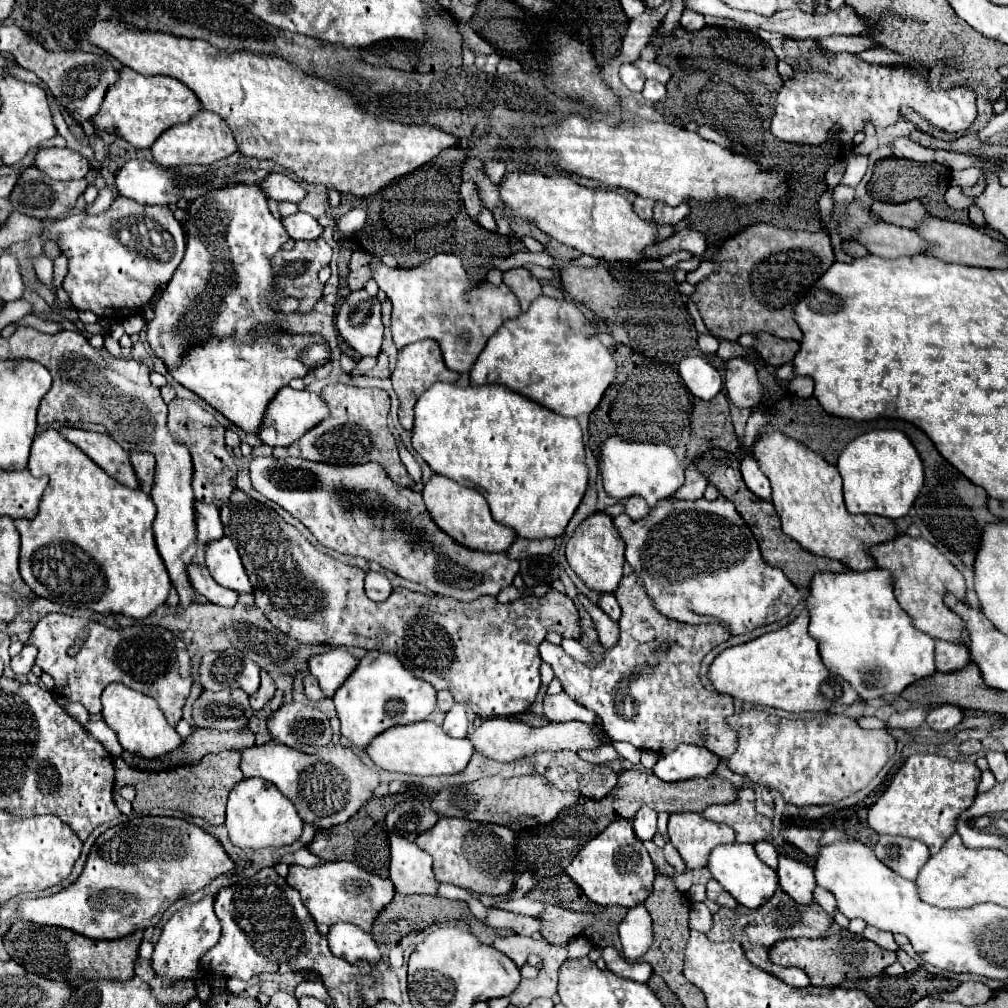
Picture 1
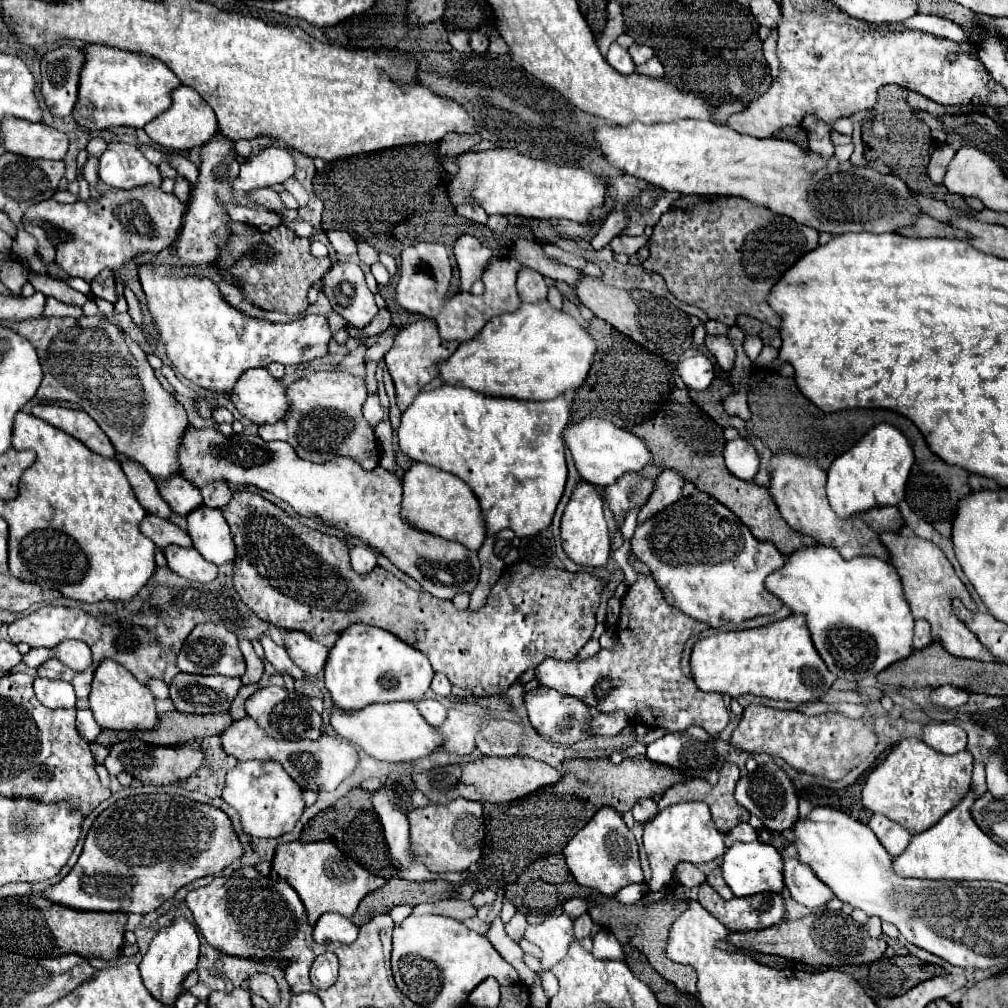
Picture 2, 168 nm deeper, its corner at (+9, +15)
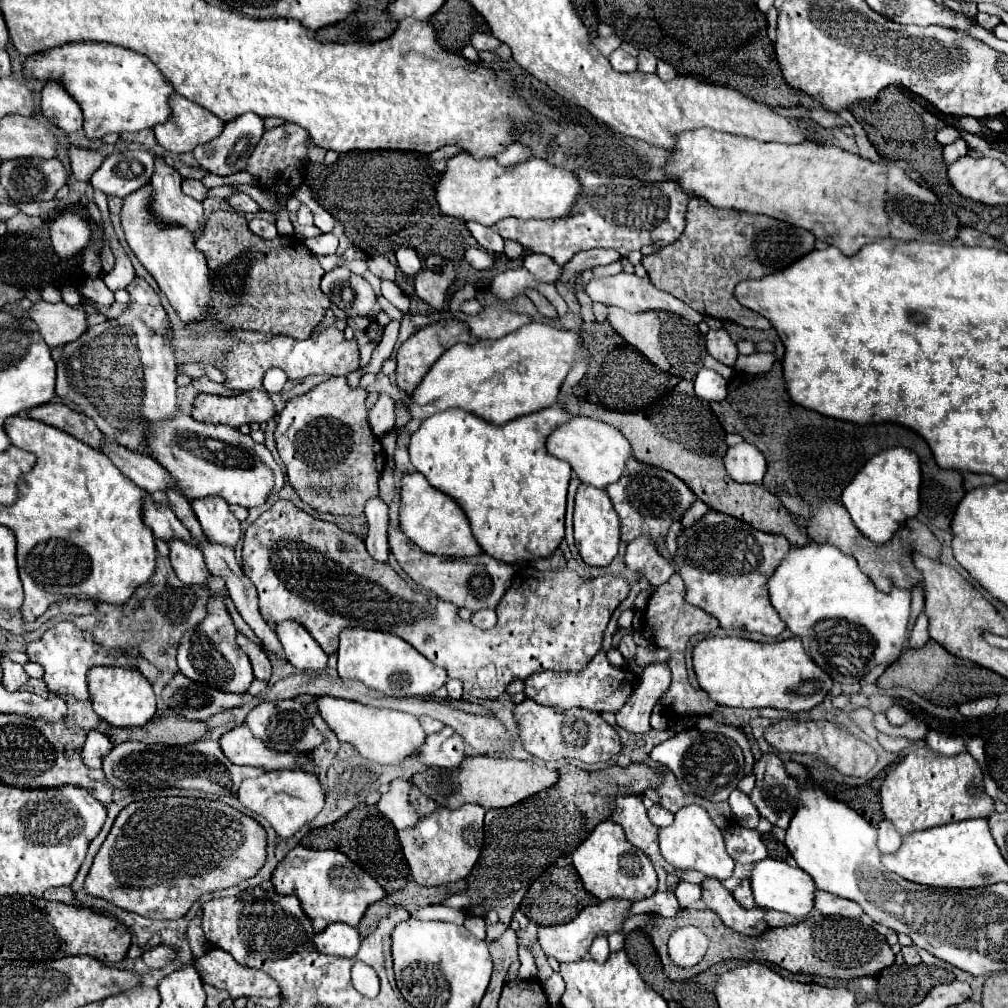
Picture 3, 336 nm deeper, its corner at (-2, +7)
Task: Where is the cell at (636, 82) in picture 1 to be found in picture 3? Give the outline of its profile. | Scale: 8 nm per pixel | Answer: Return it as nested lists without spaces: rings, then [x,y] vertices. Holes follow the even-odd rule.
[[[623,49],[613,51],[613,53],[609,55],[609,61],[611,61],[613,69],[617,69],[617,71],[621,71],[621,73],[633,73],[633,71],[637,71],[637,59],[635,59],[633,55],[625,53]]]

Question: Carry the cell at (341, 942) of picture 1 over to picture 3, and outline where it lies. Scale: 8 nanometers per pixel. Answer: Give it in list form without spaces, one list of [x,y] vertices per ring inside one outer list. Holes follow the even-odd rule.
[[[333,923],[323,933],[315,935],[315,947],[325,955],[355,957],[361,947],[361,937],[357,933],[357,927]]]

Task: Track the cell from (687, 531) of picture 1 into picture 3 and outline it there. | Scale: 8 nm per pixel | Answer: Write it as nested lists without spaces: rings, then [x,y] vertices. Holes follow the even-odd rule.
[[[707,511],[691,527],[677,535],[677,557],[671,557],[675,573],[685,583],[685,601],[711,613],[723,629],[759,631],[779,635],[785,623],[769,601],[767,583],[781,565],[791,545],[781,535],[767,535],[719,511]]]

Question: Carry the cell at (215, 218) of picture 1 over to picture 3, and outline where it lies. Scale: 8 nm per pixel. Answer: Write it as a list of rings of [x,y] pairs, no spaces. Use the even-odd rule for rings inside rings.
[[[245,113],[243,117],[237,117],[235,121],[229,121],[219,137],[211,139],[205,145],[195,147],[193,155],[195,155],[197,163],[199,163],[199,167],[203,167],[205,171],[209,171],[213,175],[233,175],[233,173],[243,171],[247,167],[249,155],[253,153],[253,149],[261,141],[263,131],[265,131],[263,129],[263,119],[253,115],[253,113]]]

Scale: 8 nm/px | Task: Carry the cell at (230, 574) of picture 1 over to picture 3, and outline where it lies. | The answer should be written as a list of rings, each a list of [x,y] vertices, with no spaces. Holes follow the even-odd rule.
[[[205,497],[193,499],[191,507],[203,527],[203,533],[209,543],[237,547],[241,539],[239,519],[229,511],[229,505],[221,501],[221,497]]]

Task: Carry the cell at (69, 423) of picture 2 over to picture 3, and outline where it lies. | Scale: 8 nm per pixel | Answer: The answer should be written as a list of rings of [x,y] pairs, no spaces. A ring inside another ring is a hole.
[[[45,403],[45,405],[33,407],[29,411],[29,417],[61,429],[61,431],[73,435],[75,439],[91,445],[93,449],[101,449],[105,445],[105,435],[99,431],[95,421],[85,417],[85,413],[71,411],[63,403]]]

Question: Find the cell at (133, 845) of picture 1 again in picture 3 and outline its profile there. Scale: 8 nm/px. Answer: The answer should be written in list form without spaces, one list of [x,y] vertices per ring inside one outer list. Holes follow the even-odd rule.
[[[157,797],[135,801],[117,815],[83,889],[153,921],[179,919],[203,893],[233,887],[257,875],[263,863],[265,831],[255,819],[221,801]]]

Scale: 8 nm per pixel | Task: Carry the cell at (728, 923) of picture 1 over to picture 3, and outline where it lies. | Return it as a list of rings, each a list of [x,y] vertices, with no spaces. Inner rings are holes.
[[[705,879],[701,883],[703,887],[703,901],[711,911],[715,911],[721,921],[731,927],[737,933],[743,935],[761,935],[765,929],[769,929],[765,921],[765,911],[755,907],[755,909],[743,909],[737,905],[733,895],[721,885],[717,879]]]

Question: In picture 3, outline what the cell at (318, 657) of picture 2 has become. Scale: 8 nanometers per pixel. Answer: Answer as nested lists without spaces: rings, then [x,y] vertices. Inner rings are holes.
[[[281,623],[277,625],[277,637],[291,665],[301,671],[323,671],[327,667],[327,653],[309,635],[303,625]]]

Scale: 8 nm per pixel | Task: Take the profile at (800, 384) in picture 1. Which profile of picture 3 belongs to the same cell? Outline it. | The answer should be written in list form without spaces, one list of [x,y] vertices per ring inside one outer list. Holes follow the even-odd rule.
[[[757,352],[751,355],[739,355],[733,368],[749,374],[765,373],[772,368],[774,362],[775,357],[772,353]]]

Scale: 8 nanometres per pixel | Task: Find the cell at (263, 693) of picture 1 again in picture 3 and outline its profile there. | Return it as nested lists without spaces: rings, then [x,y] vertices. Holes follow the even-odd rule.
[[[241,633],[237,635],[237,645],[249,655],[249,661],[255,671],[255,679],[269,681],[271,679],[271,663],[269,663],[269,657],[265,655],[265,651],[259,645],[251,643],[247,637],[243,637]]]

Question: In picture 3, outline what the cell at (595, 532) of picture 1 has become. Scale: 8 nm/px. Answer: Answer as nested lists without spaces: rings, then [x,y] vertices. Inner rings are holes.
[[[581,483],[575,497],[573,523],[575,523],[575,547],[581,559],[593,567],[607,567],[615,559],[619,547],[619,517],[613,509],[607,491]]]

